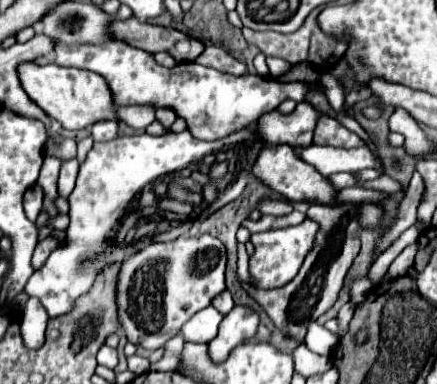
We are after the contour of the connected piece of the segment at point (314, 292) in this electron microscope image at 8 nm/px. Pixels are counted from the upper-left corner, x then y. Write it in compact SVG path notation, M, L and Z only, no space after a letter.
M342 203L336 209L330 209L324 205L310 205L306 217L320 223L320 233L316 237L314 249L304 259L304 265L298 271L298 275L280 289L270 289L270 291L254 289L254 287L248 289L250 297L266 311L272 323L284 335L296 339L296 343L304 343L308 325L314 323L320 315L324 315L336 303L344 283L344 275L348 273L354 257L360 251L360 239L352 237L354 233L360 231L358 203Z

